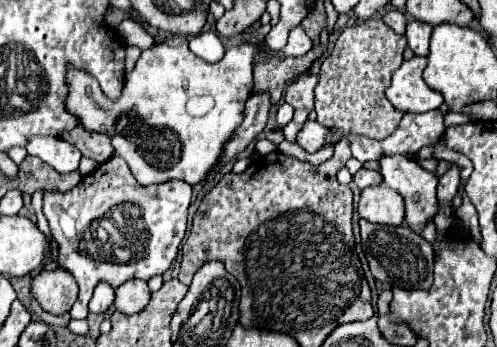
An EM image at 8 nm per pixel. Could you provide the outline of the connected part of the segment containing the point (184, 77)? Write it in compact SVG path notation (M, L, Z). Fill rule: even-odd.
M294 28L288 36L288 44L282 50L270 50L268 46L264 46L264 42L260 42L256 46L244 42L244 44L228 48L220 62L208 64L190 52L188 40L184 36L170 36L164 42L154 44L150 50L144 50L140 54L134 70L130 74L126 74L122 96L116 102L108 102L104 98L98 82L94 78L90 78L90 74L70 68L68 70L70 94L68 94L66 106L80 118L80 122L82 122L82 126L86 126L86 130L104 132L110 136L116 154L126 160L132 176L142 186L160 184L160 182L166 182L172 178L184 180L188 184L196 184L208 176L212 166L218 162L218 156L222 154L224 142L232 136L232 132L244 120L244 104L254 92L254 58L258 54L264 54L270 58L304 56L310 50L312 50L312 40L304 34L304 30ZM166 150L170 152L170 158L162 160L160 154Z

